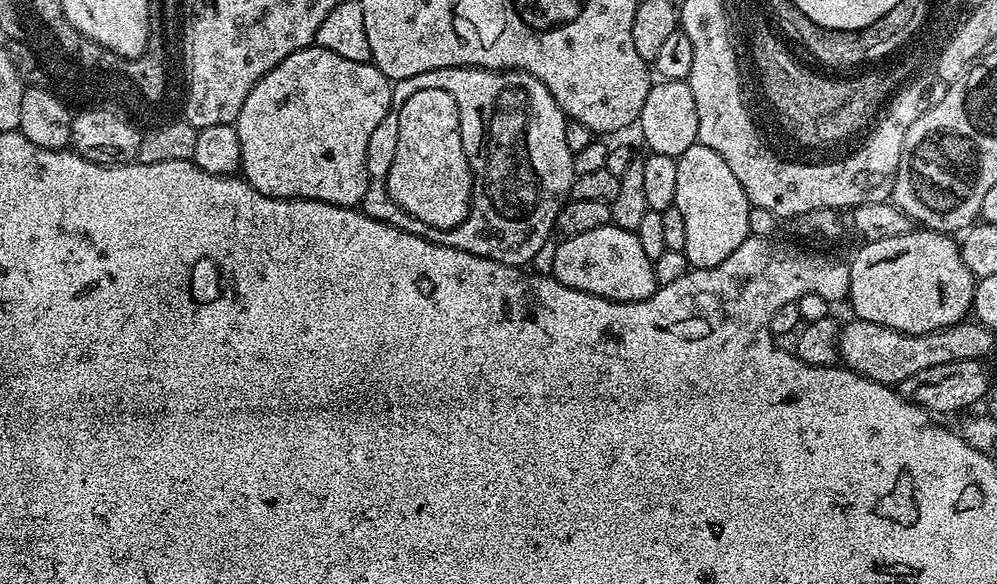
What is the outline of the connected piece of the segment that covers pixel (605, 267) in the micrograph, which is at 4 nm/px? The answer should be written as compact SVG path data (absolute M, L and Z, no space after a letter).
M610 223L586 230L586 234L564 236L561 241L554 250L554 266L550 276L562 286L570 286L607 300L617 300L621 306L645 300L656 292L658 285L653 261L646 258L642 242L638 242L635 232L622 230Z

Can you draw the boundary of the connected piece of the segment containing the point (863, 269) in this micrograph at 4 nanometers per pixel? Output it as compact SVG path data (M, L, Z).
M913 230L902 234L898 238L882 238L881 240L869 240L859 245L856 257L850 260L850 286L848 287L847 303L852 303L855 319L865 320L866 322L878 322L878 326L893 328L906 334L926 334L934 330L949 328L961 323L971 313L972 299L974 298L974 286L977 277L972 275L972 271L962 262L959 243L951 235L942 232L929 232L927 230Z

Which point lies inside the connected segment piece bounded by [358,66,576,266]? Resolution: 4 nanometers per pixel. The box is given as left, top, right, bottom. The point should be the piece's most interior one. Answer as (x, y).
(514, 134)

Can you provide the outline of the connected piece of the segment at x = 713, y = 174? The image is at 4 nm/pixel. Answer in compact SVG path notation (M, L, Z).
M692 144L690 150L677 159L676 165L678 190L674 206L682 213L686 225L684 256L692 268L713 268L726 262L726 258L748 239L748 199L730 166L726 166L710 146Z

